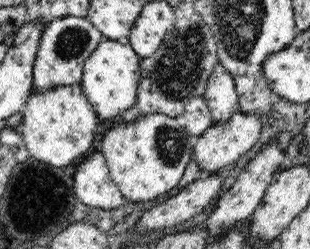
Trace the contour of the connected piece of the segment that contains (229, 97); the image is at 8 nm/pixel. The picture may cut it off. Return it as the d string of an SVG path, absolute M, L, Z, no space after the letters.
M223 65L215 67L203 96L211 110L213 125L226 124L239 111L235 81Z

